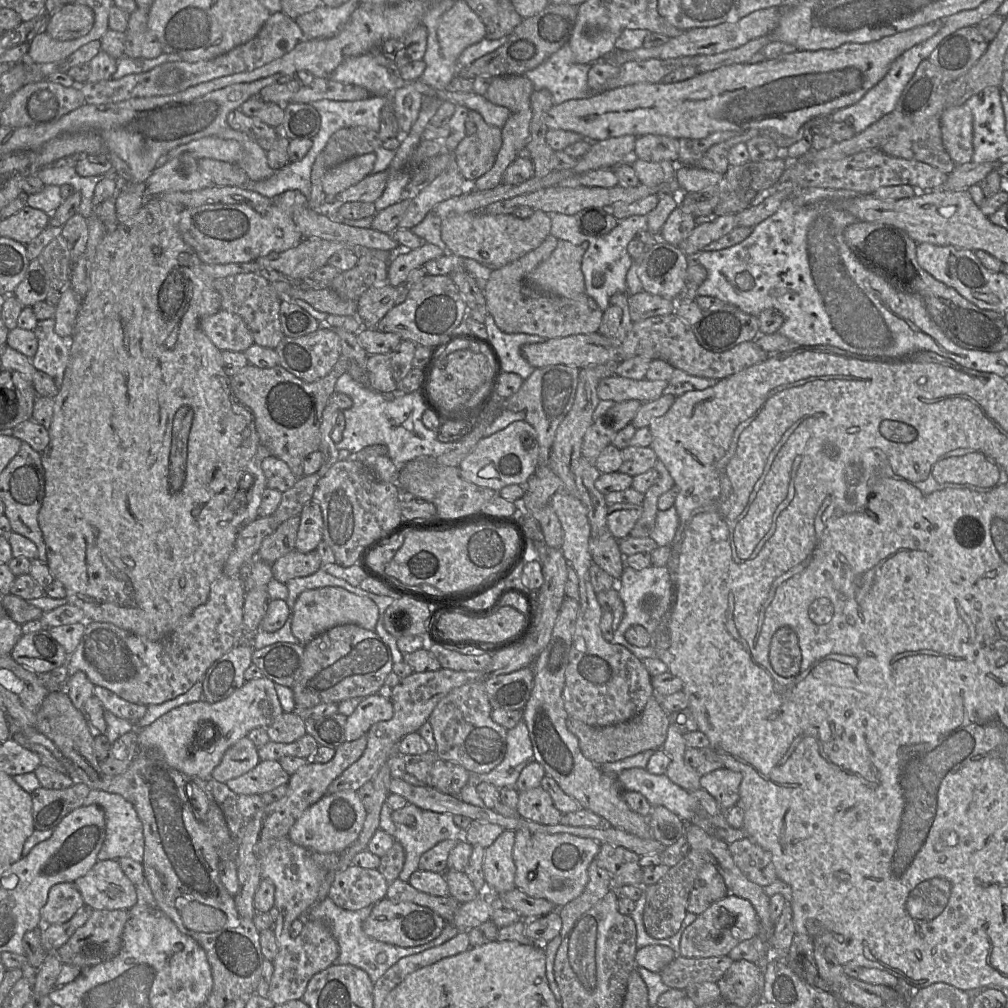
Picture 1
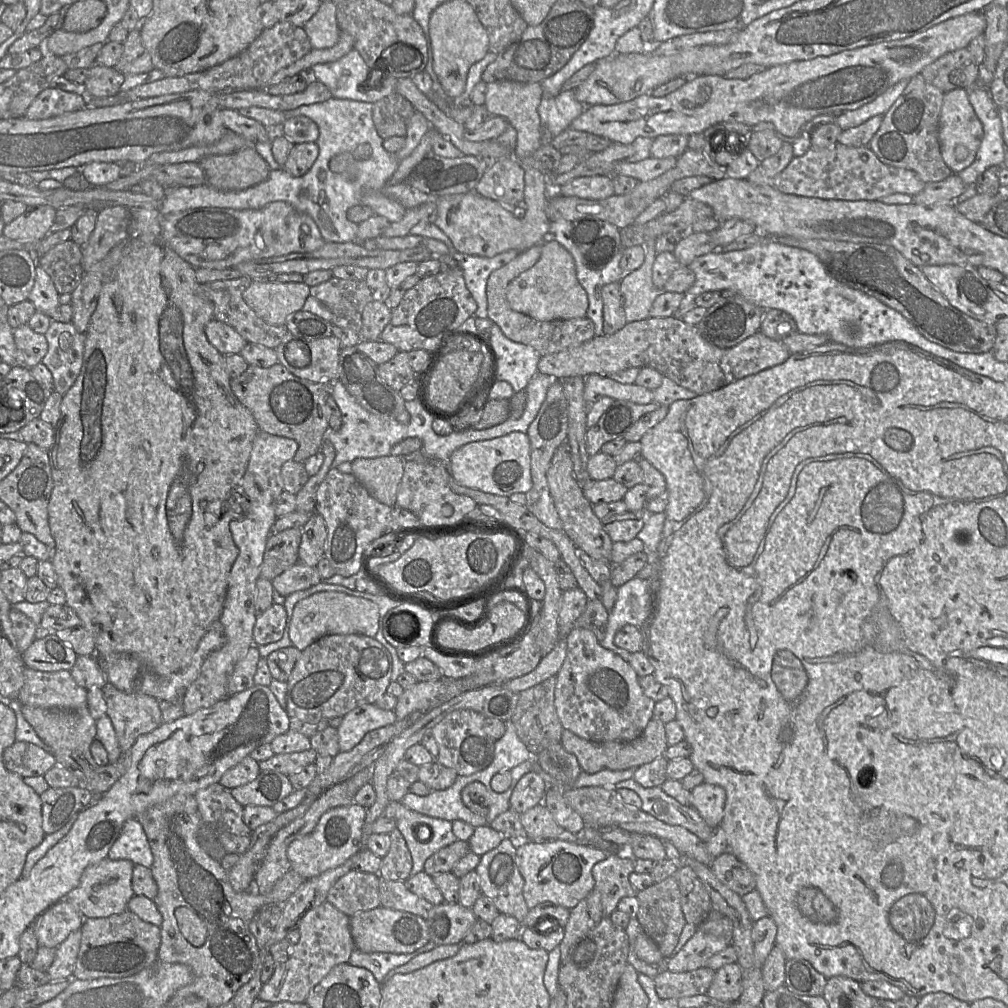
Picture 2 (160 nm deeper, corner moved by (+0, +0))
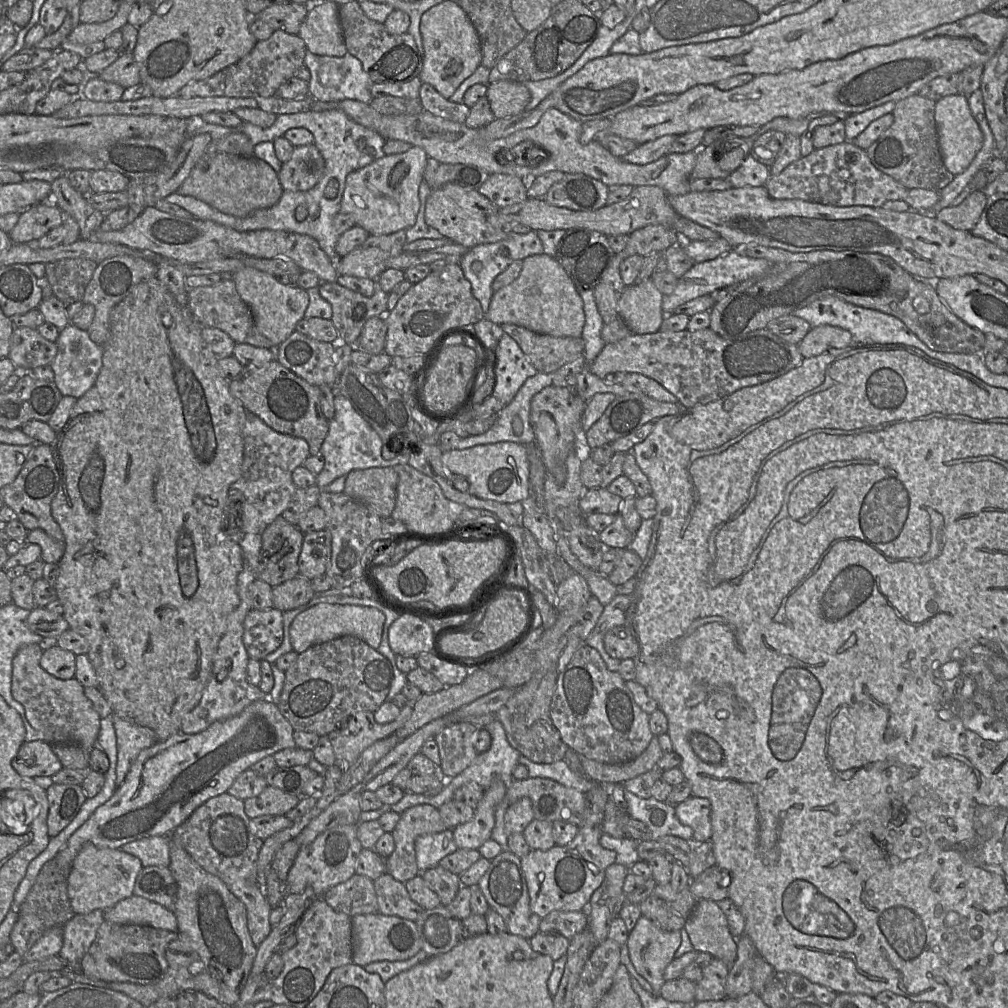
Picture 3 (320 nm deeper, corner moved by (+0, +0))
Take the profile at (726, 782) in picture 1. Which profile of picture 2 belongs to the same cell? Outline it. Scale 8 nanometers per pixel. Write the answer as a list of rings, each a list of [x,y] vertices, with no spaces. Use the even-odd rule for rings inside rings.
[[[703,782],[691,791],[691,807],[696,809],[706,824],[714,829],[724,816],[726,792],[718,785]]]

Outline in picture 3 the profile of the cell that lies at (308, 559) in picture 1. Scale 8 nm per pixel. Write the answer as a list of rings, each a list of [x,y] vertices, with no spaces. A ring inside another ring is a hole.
[[[300,574],[272,587],[273,607],[282,612],[307,604],[314,595],[311,580]]]

